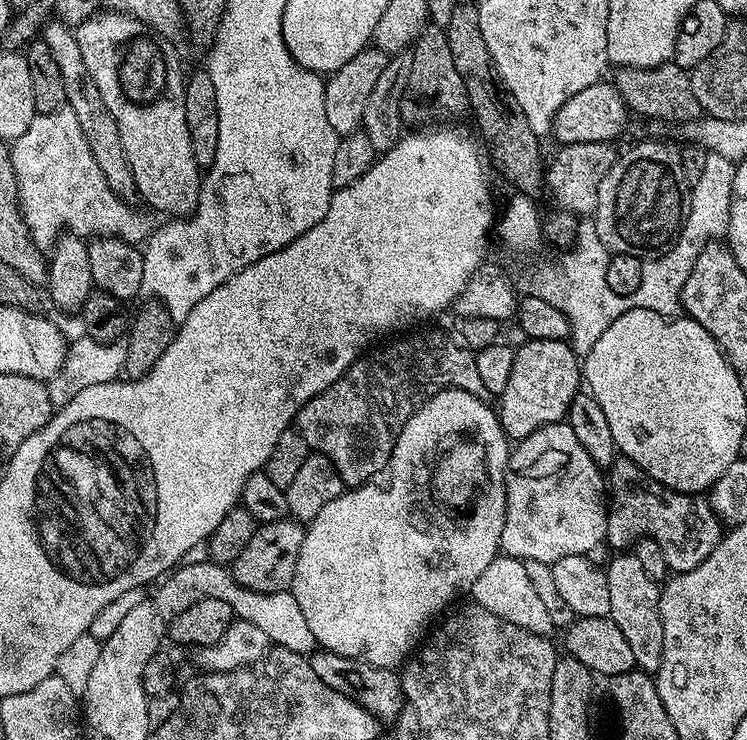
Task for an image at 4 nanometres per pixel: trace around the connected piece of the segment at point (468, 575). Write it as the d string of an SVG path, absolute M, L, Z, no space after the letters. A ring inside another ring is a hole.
M447 388L434 394L408 419L406 426L402 426L402 434L398 434L398 442L394 446L386 469L387 475L392 475L388 480L388 488L375 488L377 485L369 482L361 487L345 490L341 496L334 498L334 502L322 506L322 511L313 520L307 521L302 554L298 554L298 566L294 570L294 582L290 590L294 598L298 598L298 606L302 606L302 614L306 617L306 622L310 625L310 630L321 649L342 654L346 658L361 660L379 668L395 669L403 665L413 649L421 643L425 635L424 627L428 623L431 625L441 615L439 612L459 592L467 593L472 584L478 582L482 570L486 570L486 566L490 566L490 562L494 562L494 558L501 555L500 539L506 518L504 475L508 469L510 441L504 434L503 426L500 425L497 409L484 403L488 402L461 388Z

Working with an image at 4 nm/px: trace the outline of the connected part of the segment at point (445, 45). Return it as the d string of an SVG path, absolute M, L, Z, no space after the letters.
M425 26L418 34L410 51L413 62L409 80L401 98L401 118L412 126L428 126L433 122L456 122L460 115L469 111L466 86L455 70L455 58L450 52L450 42L443 27Z

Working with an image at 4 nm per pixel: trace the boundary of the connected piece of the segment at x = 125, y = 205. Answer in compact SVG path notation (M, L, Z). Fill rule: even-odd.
M65 106L57 112L36 115L26 134L11 141L10 155L20 212L37 248L50 250L57 238L67 232L85 238L117 236L137 246L147 241L150 235L147 218L138 209L131 208L133 205L129 201L121 200L114 190L110 190L102 166L94 162L94 154L90 154L90 146L86 146L74 110Z

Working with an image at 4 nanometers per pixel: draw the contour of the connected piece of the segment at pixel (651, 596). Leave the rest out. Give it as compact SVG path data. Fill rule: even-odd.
M634 554L616 556L606 564L610 586L610 616L622 630L639 671L654 674L662 666L662 618L660 617L661 585L646 572Z

